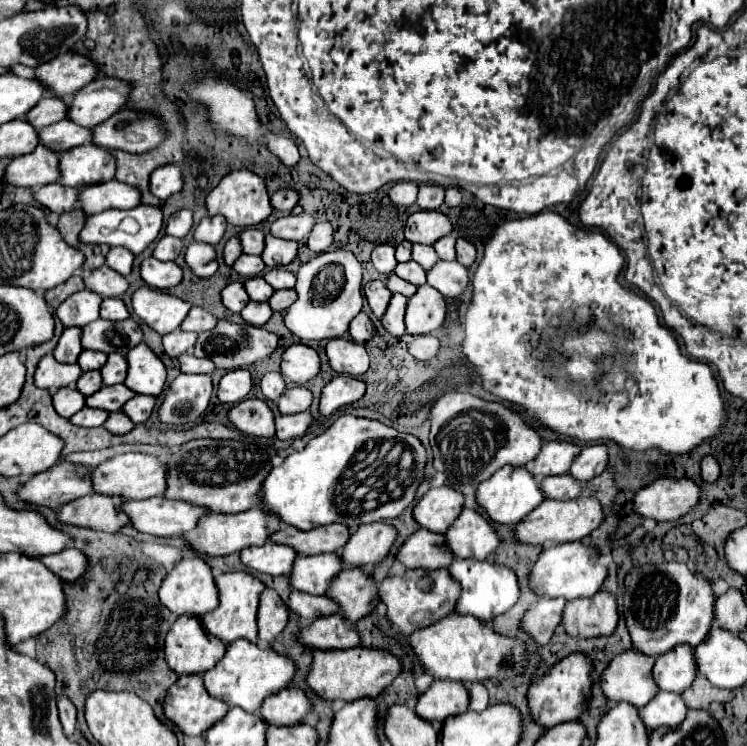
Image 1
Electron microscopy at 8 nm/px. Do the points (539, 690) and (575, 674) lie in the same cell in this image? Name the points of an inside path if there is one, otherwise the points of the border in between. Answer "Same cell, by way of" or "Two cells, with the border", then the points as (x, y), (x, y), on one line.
Same cell, by way of (567, 681)

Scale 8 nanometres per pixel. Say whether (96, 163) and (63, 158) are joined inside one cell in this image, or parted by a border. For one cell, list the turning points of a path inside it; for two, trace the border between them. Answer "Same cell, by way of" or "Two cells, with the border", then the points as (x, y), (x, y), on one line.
Same cell, by way of (96, 157), (85, 163)

